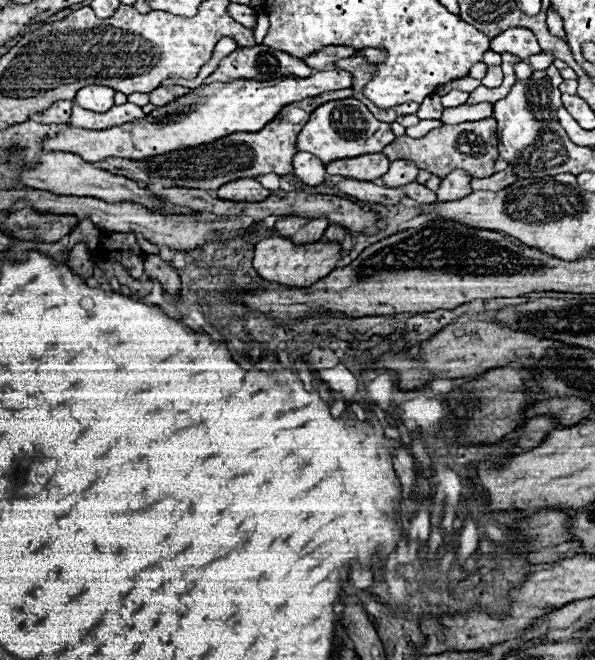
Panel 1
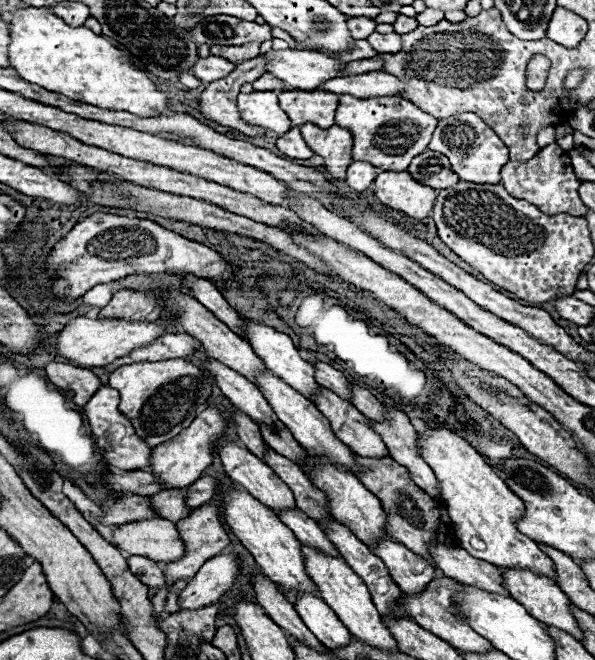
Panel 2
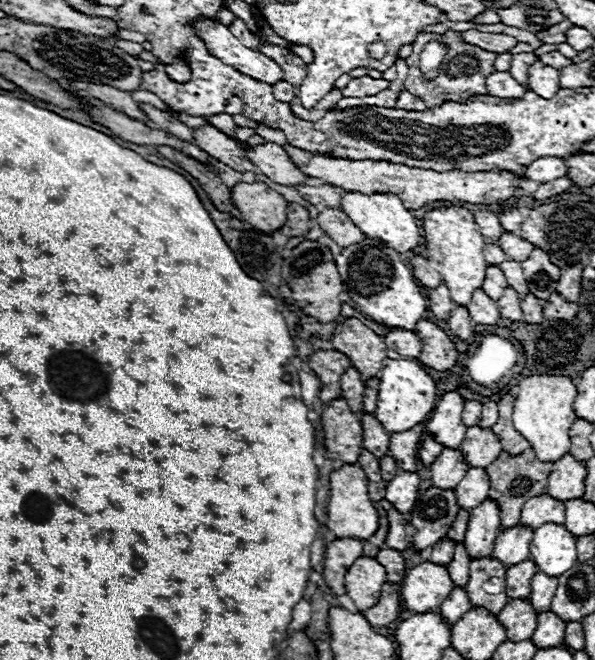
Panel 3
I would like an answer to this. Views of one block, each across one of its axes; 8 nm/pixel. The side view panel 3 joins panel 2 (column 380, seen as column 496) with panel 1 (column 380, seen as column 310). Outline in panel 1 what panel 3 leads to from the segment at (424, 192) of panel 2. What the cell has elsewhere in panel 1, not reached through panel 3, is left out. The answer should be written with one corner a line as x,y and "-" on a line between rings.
364,154
356,158
334,160
326,166
330,176
342,176
352,180
376,180
388,172
390,160
384,154

